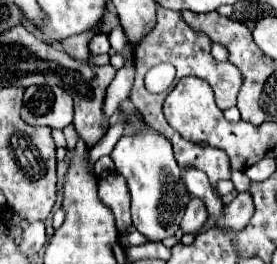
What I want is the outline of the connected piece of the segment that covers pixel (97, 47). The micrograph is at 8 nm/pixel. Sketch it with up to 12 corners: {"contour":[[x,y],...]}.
{"contour":[[104,33],[94,35],[88,47],[94,55],[108,53],[110,41]]}

